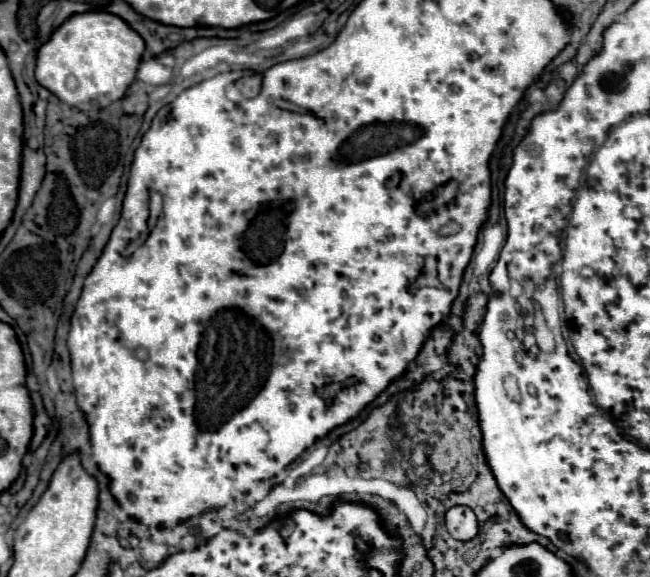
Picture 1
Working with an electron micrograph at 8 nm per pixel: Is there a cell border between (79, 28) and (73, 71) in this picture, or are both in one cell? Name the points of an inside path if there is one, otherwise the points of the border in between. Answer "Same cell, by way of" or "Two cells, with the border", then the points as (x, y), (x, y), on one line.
Same cell, by way of (73, 49)

